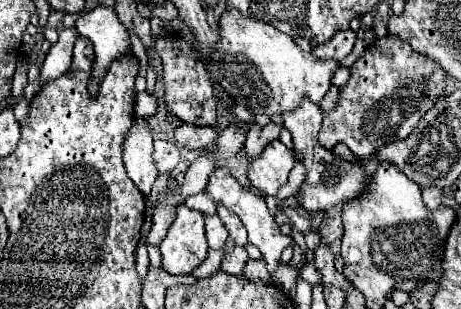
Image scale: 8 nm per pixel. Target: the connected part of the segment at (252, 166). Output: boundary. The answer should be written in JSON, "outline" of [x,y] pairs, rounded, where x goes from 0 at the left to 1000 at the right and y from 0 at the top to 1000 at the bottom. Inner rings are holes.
{"outline":[[[610,453],[579,466],[562,511],[536,531],[536,576],[544,602],[575,621],[579,634],[601,634],[610,595],[623,595],[623,570],[640,537],[640,498]]]}

